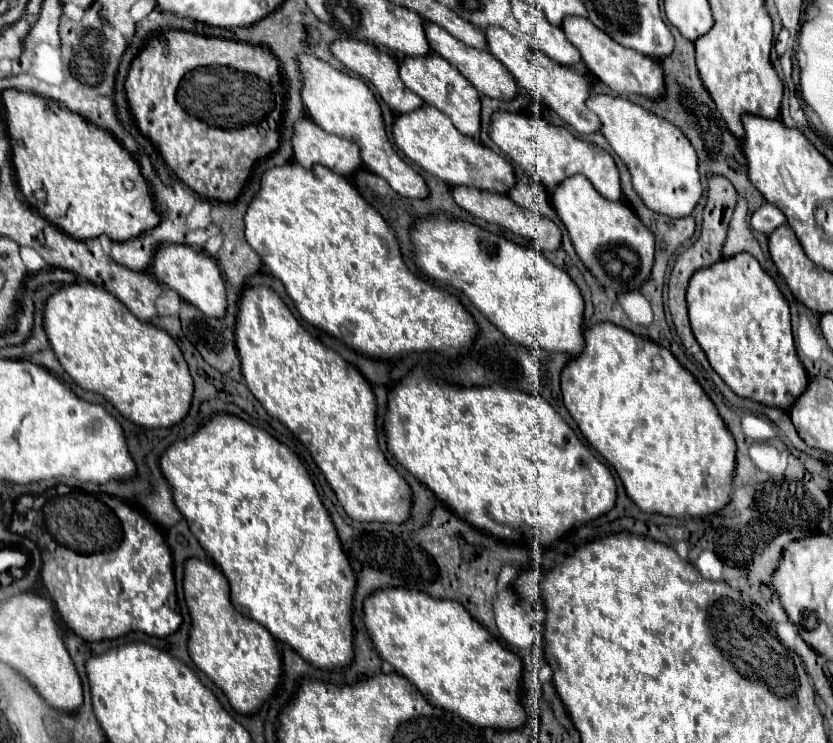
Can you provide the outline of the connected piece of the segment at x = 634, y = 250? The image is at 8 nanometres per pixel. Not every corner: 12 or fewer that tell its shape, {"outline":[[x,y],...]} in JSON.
{"outline":[[584,176],[552,194],[578,258],[610,292],[638,290],[654,236]]}

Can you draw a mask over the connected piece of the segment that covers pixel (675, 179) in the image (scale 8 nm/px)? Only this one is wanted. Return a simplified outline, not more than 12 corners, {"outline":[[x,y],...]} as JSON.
{"outline":[[624,98],[588,108],[650,210],[690,216],[702,196],[686,136]]}

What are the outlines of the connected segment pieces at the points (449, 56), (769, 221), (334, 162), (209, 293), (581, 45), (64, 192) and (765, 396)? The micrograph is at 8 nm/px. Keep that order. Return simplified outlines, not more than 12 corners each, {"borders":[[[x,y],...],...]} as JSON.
{"borders":[[[426,24],[432,52],[482,94],[512,100],[518,86],[488,50]],[[762,204],[750,218],[754,230],[770,234],[786,216]],[[296,122],[294,160],[340,176],[362,166],[356,144]],[[162,244],[156,280],[206,316],[224,316],[226,286],[202,248]],[[568,16],[566,38],[612,90],[664,96],[658,60],[620,46],[588,18]],[[32,92],[2,104],[20,192],[78,240],[160,222],[136,158]],[[750,254],[692,276],[692,332],[742,398],[808,386],[790,308]]]}

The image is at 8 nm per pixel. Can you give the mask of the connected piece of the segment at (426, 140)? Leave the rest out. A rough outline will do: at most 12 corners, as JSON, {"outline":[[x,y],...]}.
{"outline":[[432,106],[400,114],[406,158],[448,186],[508,194],[506,158]]}

